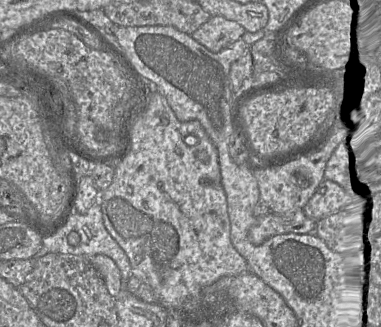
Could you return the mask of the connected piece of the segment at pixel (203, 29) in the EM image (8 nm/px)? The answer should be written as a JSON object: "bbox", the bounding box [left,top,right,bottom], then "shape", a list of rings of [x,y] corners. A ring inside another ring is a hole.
{"bbox":[191,16,246,52],"shape":[[[211,16],[191,34],[192,38],[211,52],[219,52],[242,38],[246,30],[237,22],[222,16]]]}

